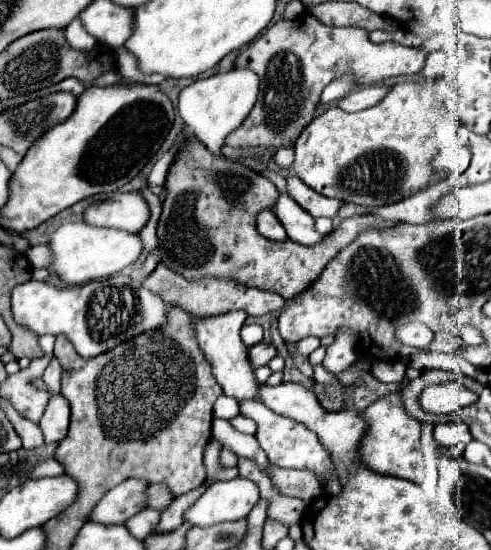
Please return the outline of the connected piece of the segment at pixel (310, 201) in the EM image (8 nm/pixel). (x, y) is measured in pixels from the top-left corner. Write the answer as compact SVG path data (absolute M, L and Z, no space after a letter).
M288 178L288 190L290 190L290 196L292 196L306 212L310 212L314 218L318 218L318 216L334 218L334 216L338 214L340 206L344 204L342 200L326 198L326 196L314 192L314 190L308 188L302 180L296 180L296 178Z

